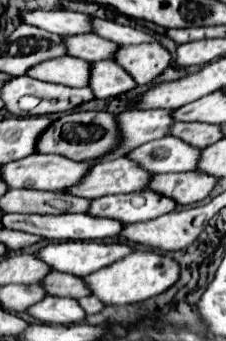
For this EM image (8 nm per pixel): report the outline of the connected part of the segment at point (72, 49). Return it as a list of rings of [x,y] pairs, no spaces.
[[[79,33],[79,35],[63,35],[63,43],[67,49],[67,55],[83,59],[83,61],[101,61],[101,59],[113,59],[113,53],[119,45],[113,41],[107,41],[103,37],[97,37],[95,33]]]

